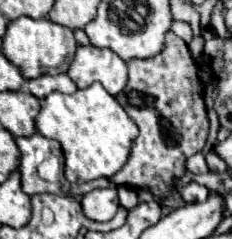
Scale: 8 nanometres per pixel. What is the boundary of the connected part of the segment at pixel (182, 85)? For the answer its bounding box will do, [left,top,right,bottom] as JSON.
[110,32,208,198]

